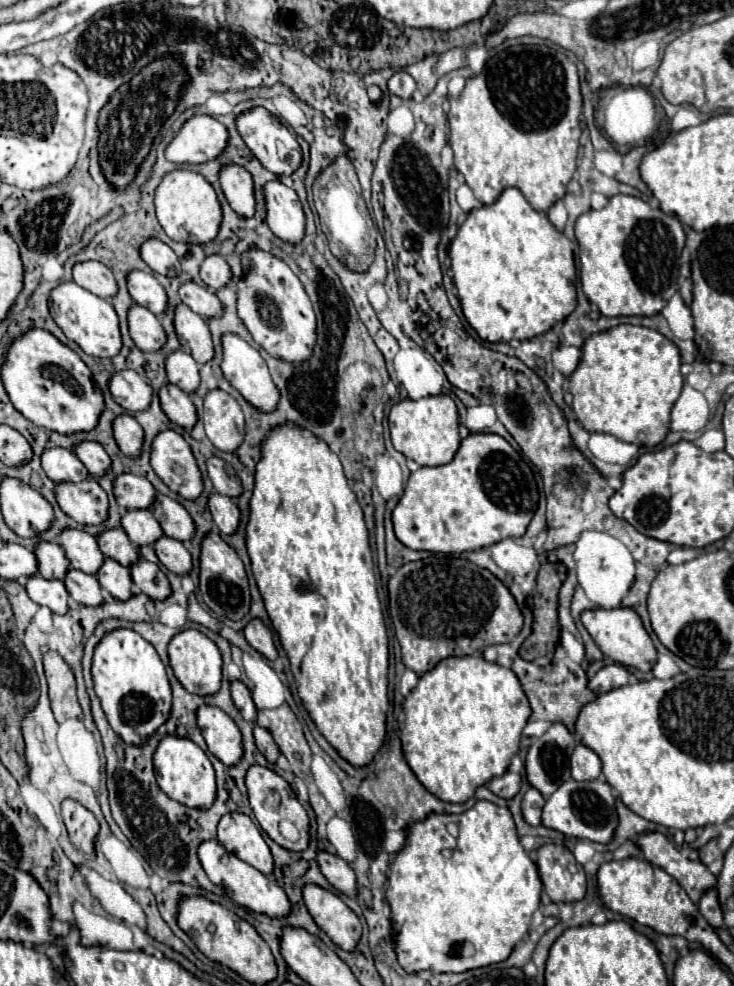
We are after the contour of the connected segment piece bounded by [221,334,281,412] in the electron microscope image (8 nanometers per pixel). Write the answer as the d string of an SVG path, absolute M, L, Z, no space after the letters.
M225 334L223 336L223 364L221 370L225 374L225 378L229 380L229 384L241 392L241 396L245 396L245 400L249 404L253 404L253 408L257 408L259 412L273 412L273 408L277 408L277 400L279 400L279 392L277 386L271 380L269 368L265 364L265 360L261 358L261 354L249 346L245 340L241 340L235 334Z

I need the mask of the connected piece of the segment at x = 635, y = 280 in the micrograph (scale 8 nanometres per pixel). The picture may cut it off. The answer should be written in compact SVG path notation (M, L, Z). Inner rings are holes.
M617 194L609 198L605 208L581 214L575 224L575 236L579 242L583 292L589 302L599 306L603 316L655 316L677 292L685 232L675 216L669 216L659 208L651 208L641 198Z

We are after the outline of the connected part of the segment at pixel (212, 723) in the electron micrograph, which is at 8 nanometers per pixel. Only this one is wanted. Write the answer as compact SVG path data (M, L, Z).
M203 706L197 712L197 724L203 732L209 752L215 754L225 766L237 764L237 760L241 760L241 732L231 716L215 706Z

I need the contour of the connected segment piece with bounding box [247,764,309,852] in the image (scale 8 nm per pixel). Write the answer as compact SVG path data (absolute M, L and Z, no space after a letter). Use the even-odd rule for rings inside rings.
M255 764L247 772L247 790L249 790L249 802L251 802L251 808L255 812L255 818L259 820L261 828L269 834L269 838L275 840L279 846L283 846L287 850L293 850L293 852L305 850L307 844L309 844L309 816L305 812L305 808L299 804L299 800L297 800L295 792L291 790L291 786L279 774L275 774L273 770ZM281 820L289 820L297 826L297 830L301 832L299 842L289 842L281 836L281 832L279 832L279 822Z

